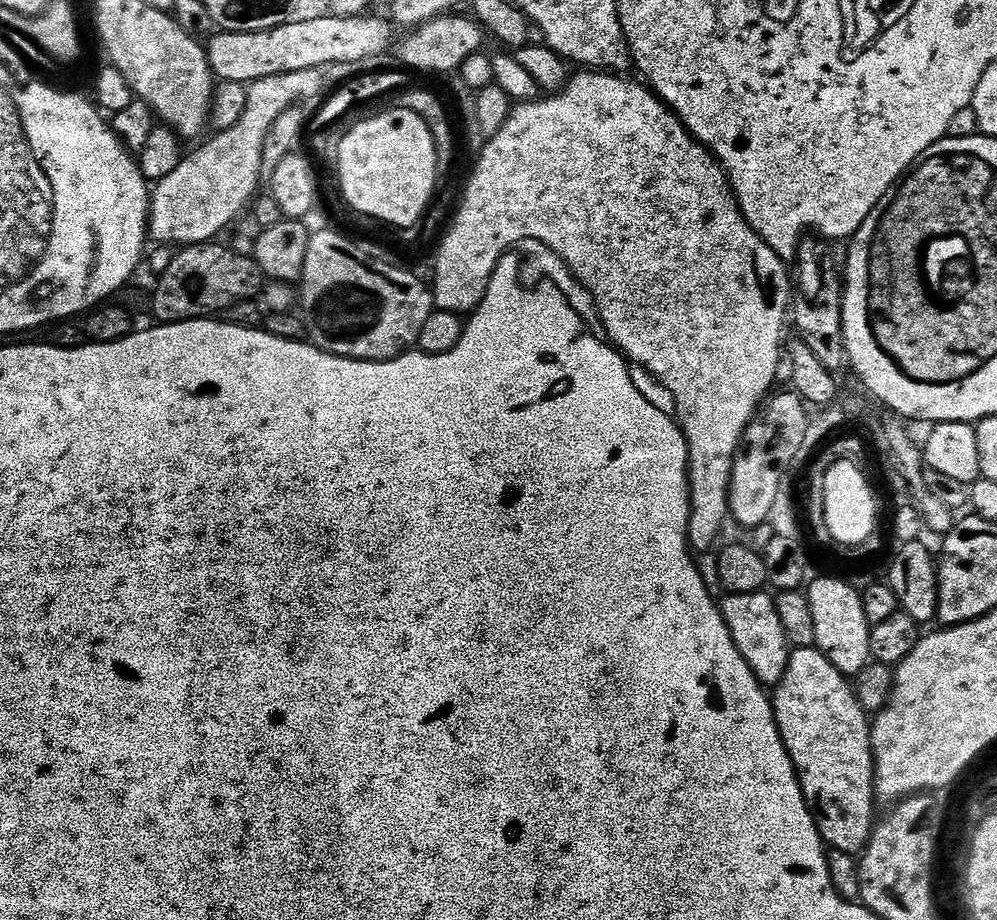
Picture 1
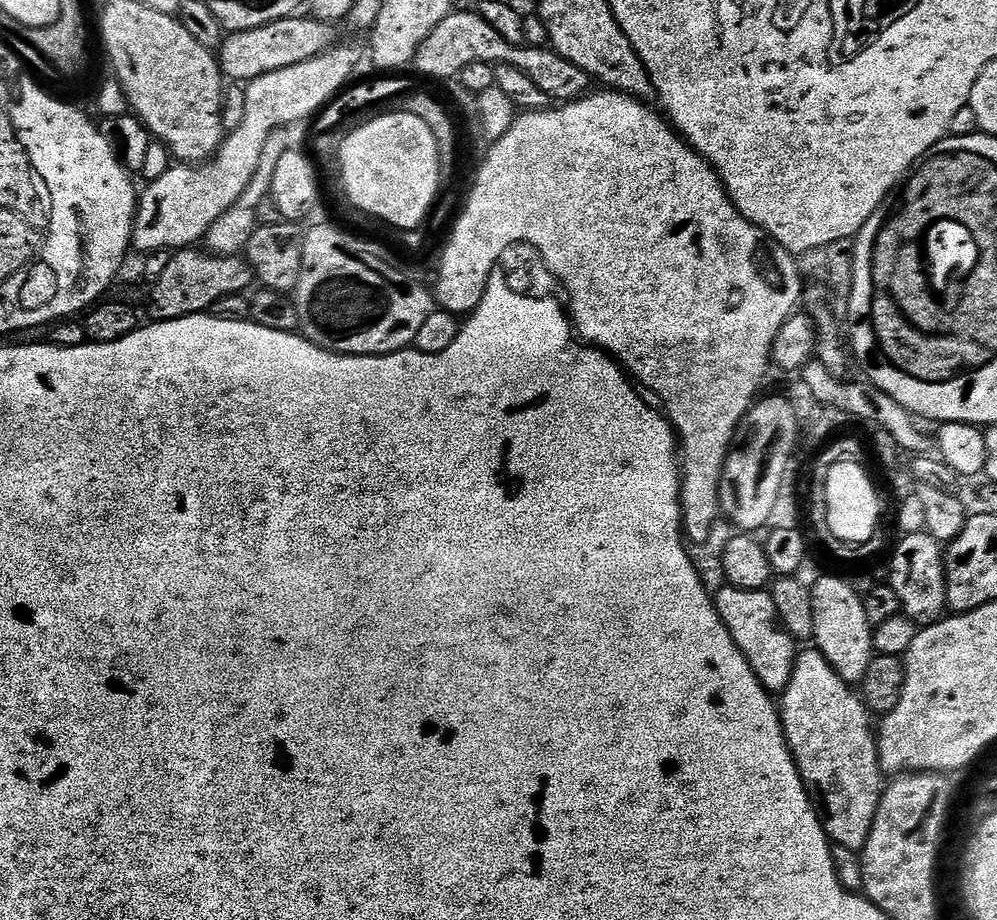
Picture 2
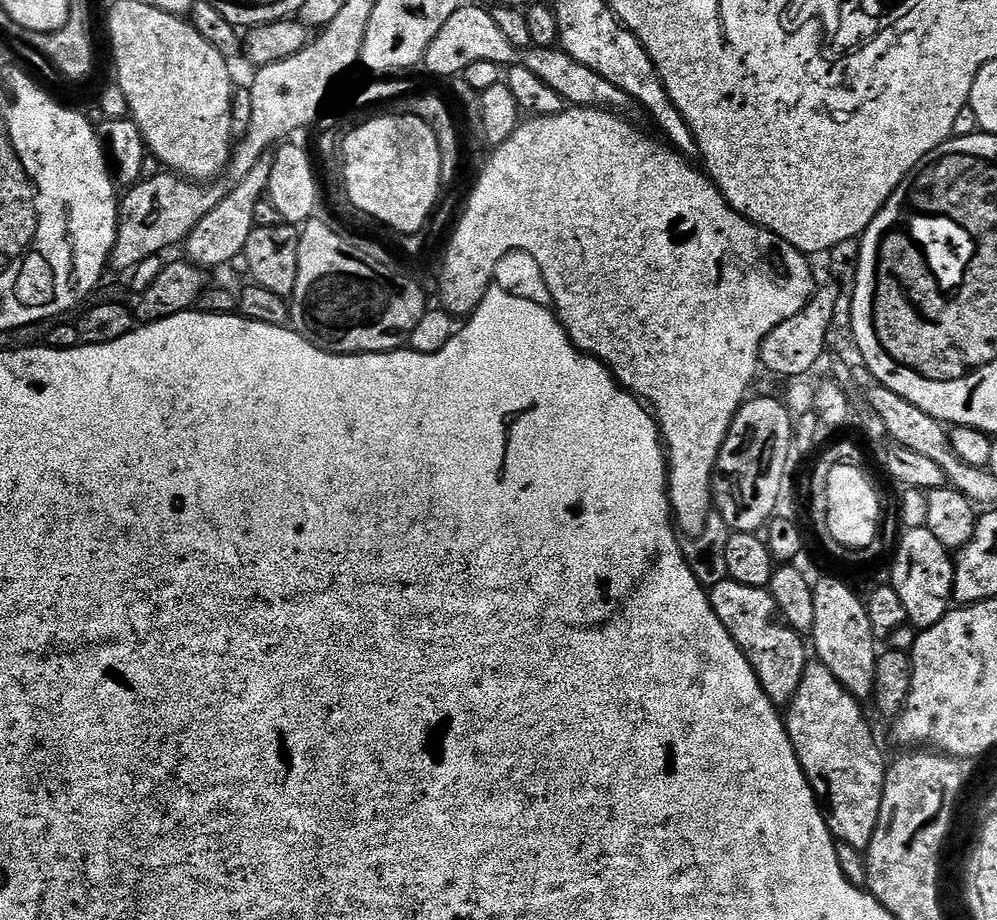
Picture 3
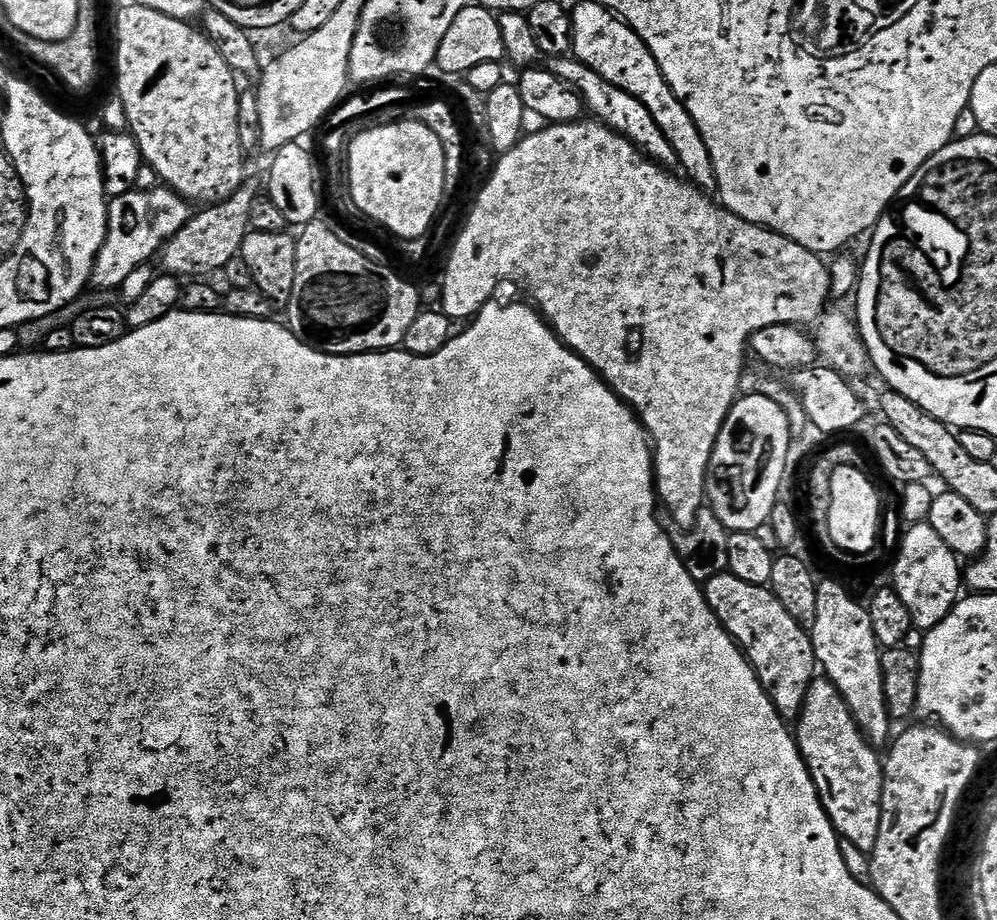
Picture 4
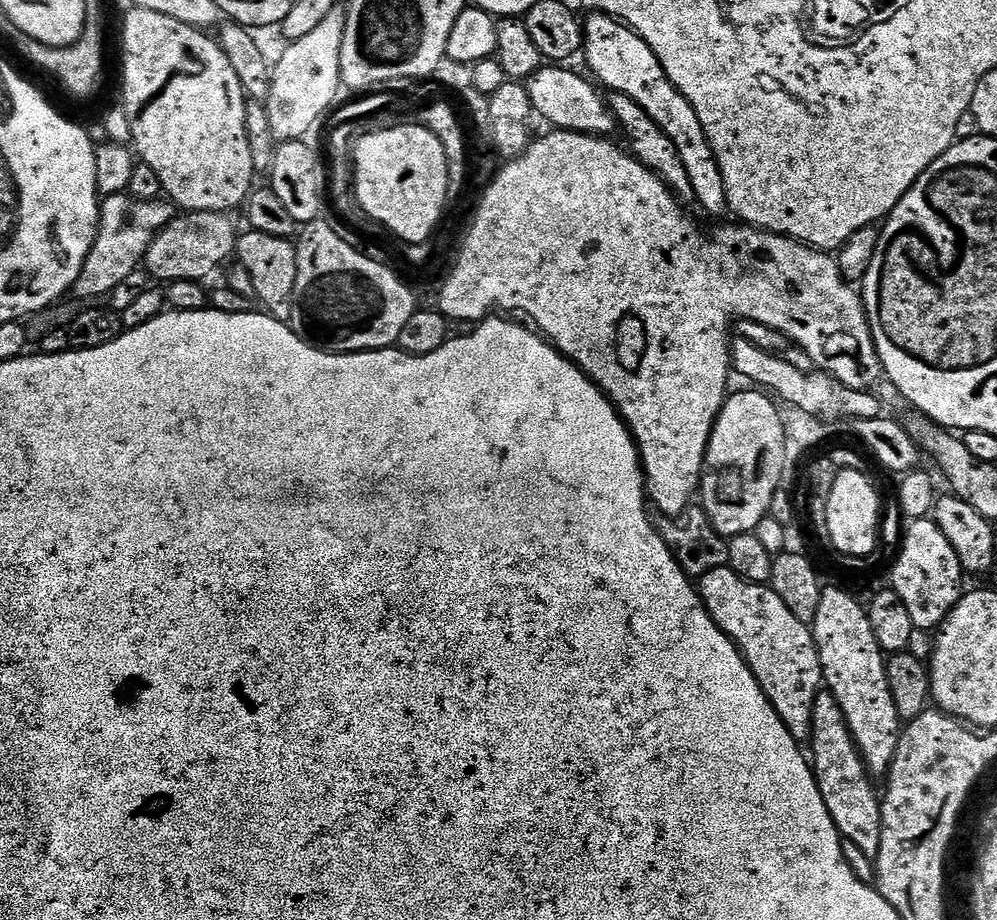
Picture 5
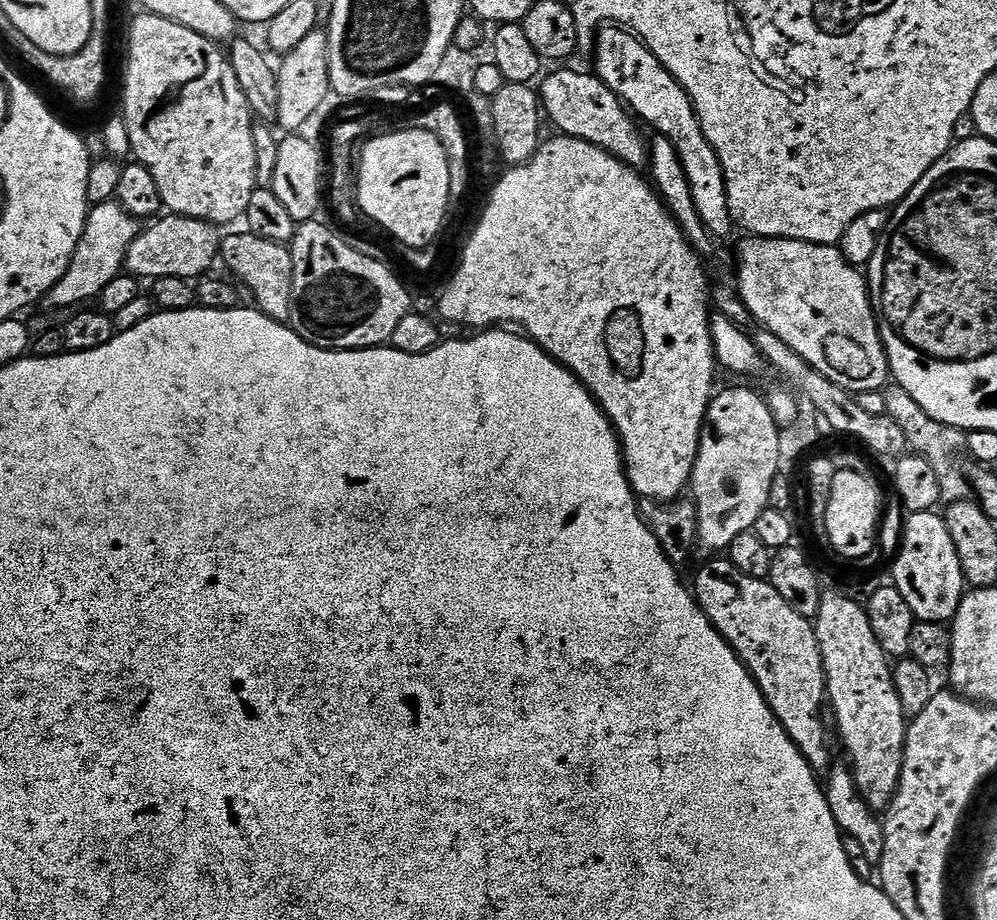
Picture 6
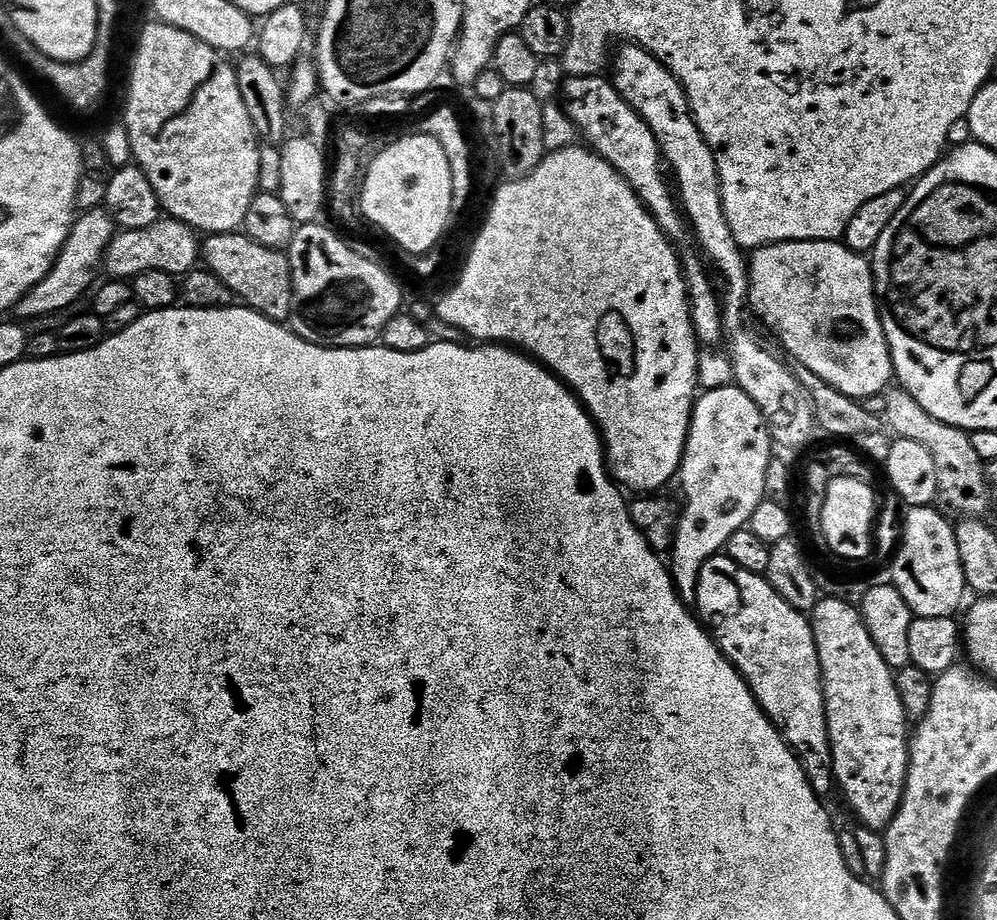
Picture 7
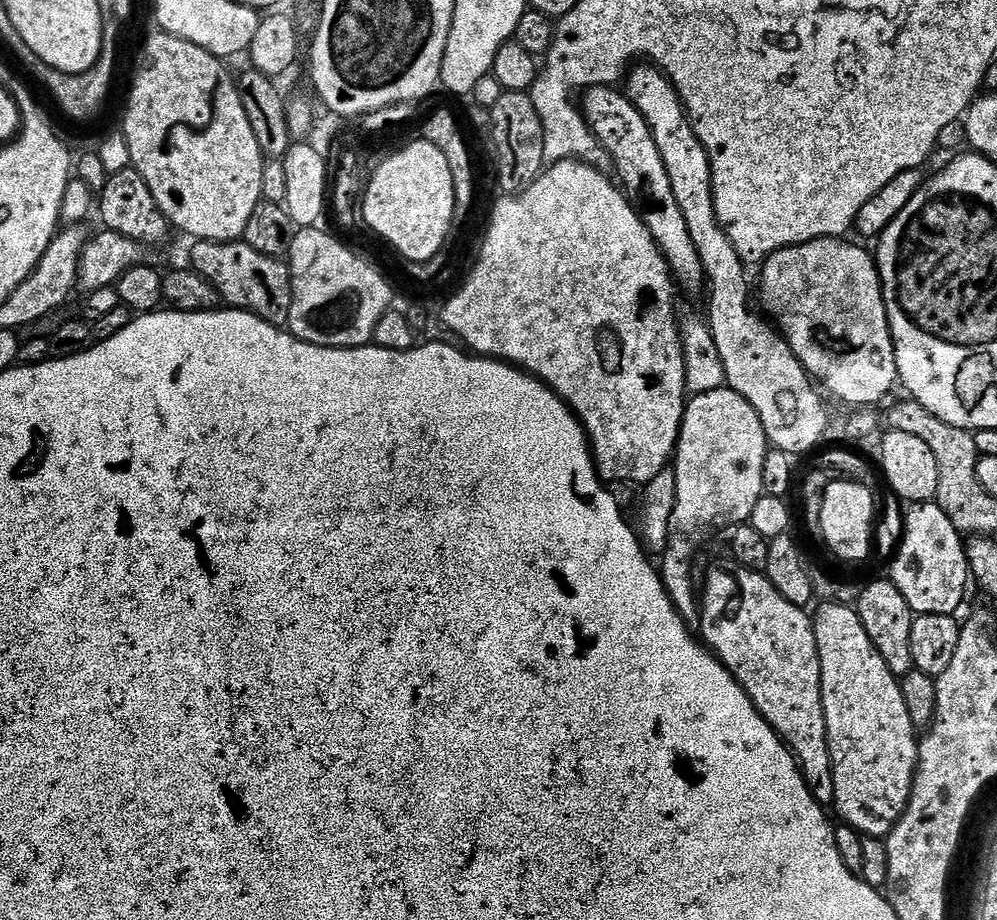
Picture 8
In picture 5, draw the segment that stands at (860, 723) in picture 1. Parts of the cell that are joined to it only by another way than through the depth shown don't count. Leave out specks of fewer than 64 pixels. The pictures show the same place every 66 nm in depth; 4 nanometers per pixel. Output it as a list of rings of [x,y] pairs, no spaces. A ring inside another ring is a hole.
[[[827,690],[820,691],[814,698],[811,744],[810,763],[816,773],[816,785],[822,794],[822,802],[826,802],[826,810],[830,810],[830,818],[834,818],[834,826],[840,831],[841,837],[849,845],[852,843],[868,862],[875,861],[882,846],[881,797],[878,788],[876,792],[872,785],[875,784],[873,777],[869,776],[864,759],[856,748],[842,714],[842,706],[838,706],[838,702]]]

